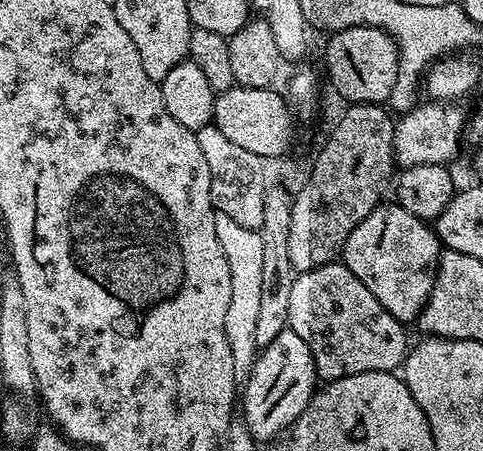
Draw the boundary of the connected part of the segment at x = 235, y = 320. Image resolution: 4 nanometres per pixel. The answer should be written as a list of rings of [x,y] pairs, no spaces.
[[[215,214],[214,220],[216,241],[220,241],[220,249],[224,249],[224,257],[228,259],[228,273],[232,275],[232,299],[228,301],[228,313],[224,317],[224,333],[232,349],[235,368],[246,369],[254,362],[254,356],[259,350],[255,338],[255,326],[259,314],[263,242],[260,241],[258,231],[244,229],[244,225],[232,221],[232,217]]]

